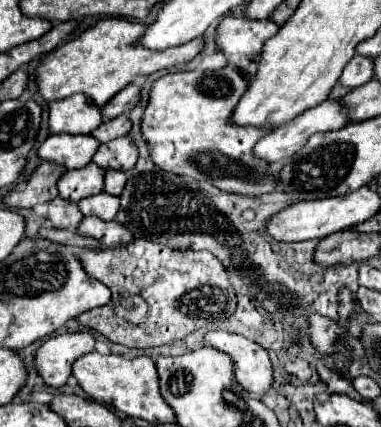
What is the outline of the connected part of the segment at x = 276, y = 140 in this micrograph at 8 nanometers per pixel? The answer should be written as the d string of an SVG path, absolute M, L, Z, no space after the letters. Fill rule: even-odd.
M326 100L326 102L322 102L322 104L318 104L318 106L310 108L310 110L306 110L302 116L294 118L292 122L282 124L282 126L276 128L274 132L266 134L266 136L264 136L262 140L258 140L258 144L254 146L254 154L260 156L260 160L268 160L268 164L280 162L280 160L284 160L284 158L294 156L294 154L306 144L306 140L308 140L312 134L338 130L338 128L342 128L346 122L348 122L348 114L340 108L340 102L338 102L338 100L332 100L332 102Z

